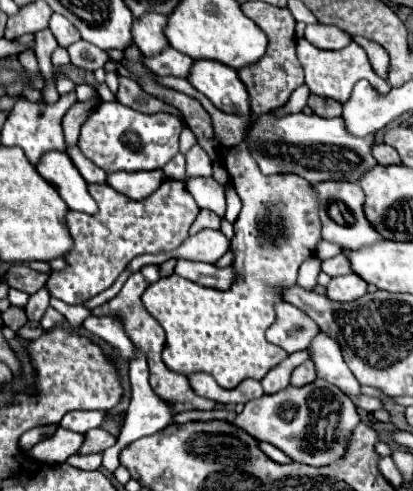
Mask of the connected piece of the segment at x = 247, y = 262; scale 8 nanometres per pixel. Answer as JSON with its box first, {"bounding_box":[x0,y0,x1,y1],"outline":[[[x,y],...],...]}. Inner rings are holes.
{"bounding_box":[142,144,322,390],"outline":[[[238,144],[236,148],[224,148],[224,166],[232,178],[232,184],[242,200],[242,212],[234,224],[234,238],[232,238],[232,250],[236,254],[234,270],[238,274],[236,282],[230,290],[220,292],[214,288],[206,288],[194,282],[188,282],[186,278],[180,278],[176,274],[162,278],[154,284],[150,284],[142,296],[142,302],[146,310],[160,322],[160,326],[166,332],[166,344],[162,352],[164,364],[180,374],[190,372],[208,372],[214,376],[218,386],[232,390],[242,380],[254,378],[262,380],[268,370],[272,370],[276,364],[288,358],[288,354],[270,344],[264,338],[264,332],[274,322],[274,304],[280,302],[280,290],[292,286],[298,276],[300,264],[314,256],[316,244],[322,240],[320,236],[320,218],[318,218],[318,202],[316,194],[310,188],[310,184],[296,176],[296,174],[276,174],[276,176],[264,176],[250,156],[246,144]]]}

